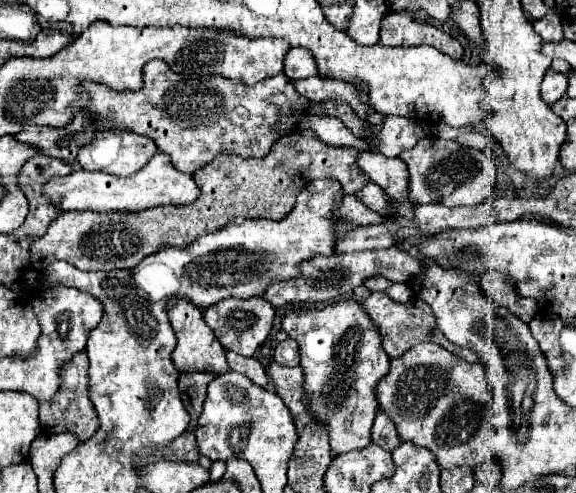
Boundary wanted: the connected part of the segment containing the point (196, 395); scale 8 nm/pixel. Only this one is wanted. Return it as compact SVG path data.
M181 372L179 376L179 390L181 390L181 400L183 406L187 408L187 412L191 414L191 426L187 428L187 432L193 432L197 426L197 420L201 416L203 410L203 402L207 398L207 384L215 378L217 374L209 374L209 372Z

